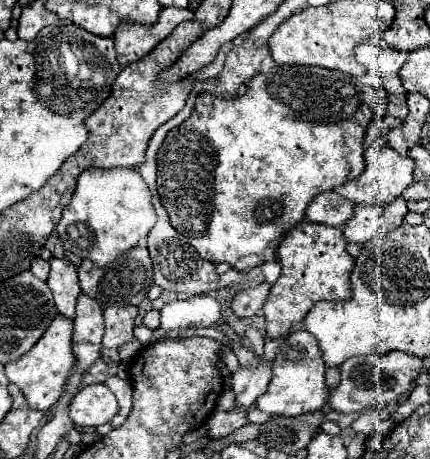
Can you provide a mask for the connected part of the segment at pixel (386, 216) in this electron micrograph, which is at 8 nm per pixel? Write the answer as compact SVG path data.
M400 196L386 206L356 206L354 218L344 224L344 236L348 242L364 244L366 240L384 236L388 230L398 228L404 222L408 208Z

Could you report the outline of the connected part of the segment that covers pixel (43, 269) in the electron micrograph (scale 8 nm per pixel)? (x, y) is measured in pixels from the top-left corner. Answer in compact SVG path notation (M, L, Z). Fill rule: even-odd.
M36 258L34 262L32 262L32 274L34 276L38 276L40 280L46 280L48 278L48 272L50 272L50 264L48 262L44 262L42 258Z

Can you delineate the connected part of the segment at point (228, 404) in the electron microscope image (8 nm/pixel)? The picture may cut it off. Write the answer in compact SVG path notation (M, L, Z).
M226 388L218 400L218 406L216 410L232 410L236 406L236 394L232 388Z

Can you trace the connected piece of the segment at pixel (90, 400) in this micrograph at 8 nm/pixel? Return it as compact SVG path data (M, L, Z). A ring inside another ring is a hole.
M90 384L82 388L70 404L70 418L76 428L108 424L118 412L120 406L116 396L104 384Z

